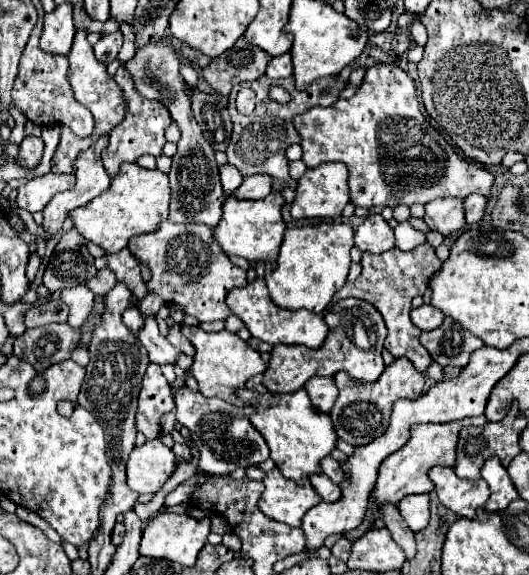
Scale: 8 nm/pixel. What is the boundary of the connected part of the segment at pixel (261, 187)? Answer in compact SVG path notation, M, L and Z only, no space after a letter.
M255 175L255 177L245 177L243 185L227 197L233 199L263 199L271 193L271 177L269 175Z

